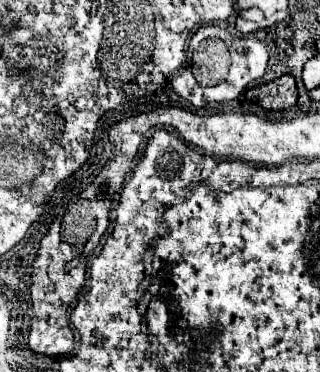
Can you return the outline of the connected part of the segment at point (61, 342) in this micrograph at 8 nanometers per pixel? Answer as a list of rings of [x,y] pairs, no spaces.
[[[59,216],[55,220],[55,226],[51,226],[51,230],[47,230],[47,234],[41,238],[37,258],[31,264],[31,302],[33,302],[35,318],[33,318],[33,328],[29,332],[27,344],[35,352],[47,354],[47,356],[73,352],[75,340],[73,340],[73,332],[69,328],[67,310],[69,310],[71,300],[77,296],[77,292],[85,284],[85,272],[87,272],[85,258],[87,258],[87,254],[93,254],[93,250],[99,246],[99,238],[105,234],[107,224],[109,224],[109,220],[95,218],[95,232],[91,234],[91,238],[87,238],[87,242],[67,244],[61,238],[61,222],[63,222],[63,216]]]

